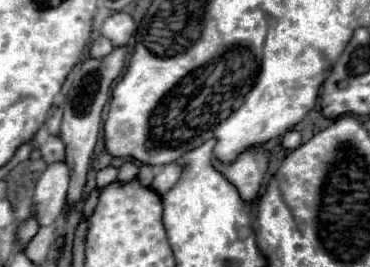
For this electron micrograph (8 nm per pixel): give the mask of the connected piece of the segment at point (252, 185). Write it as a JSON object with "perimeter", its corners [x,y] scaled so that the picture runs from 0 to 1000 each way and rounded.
{"perimeter":[[[697,543],[659,558],[627,610],[578,603],[578,618],[649,715],[659,753],[686,753],[724,633],[724,588],[714,551]]]}

